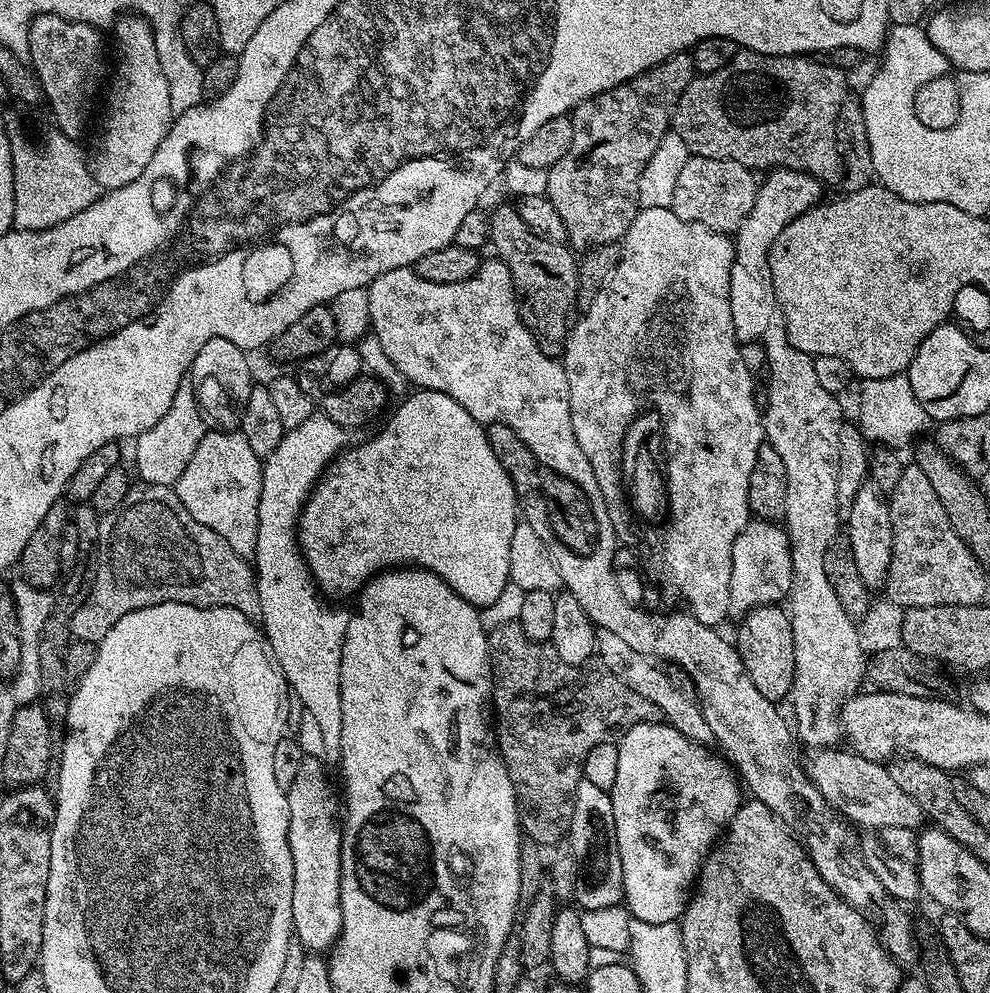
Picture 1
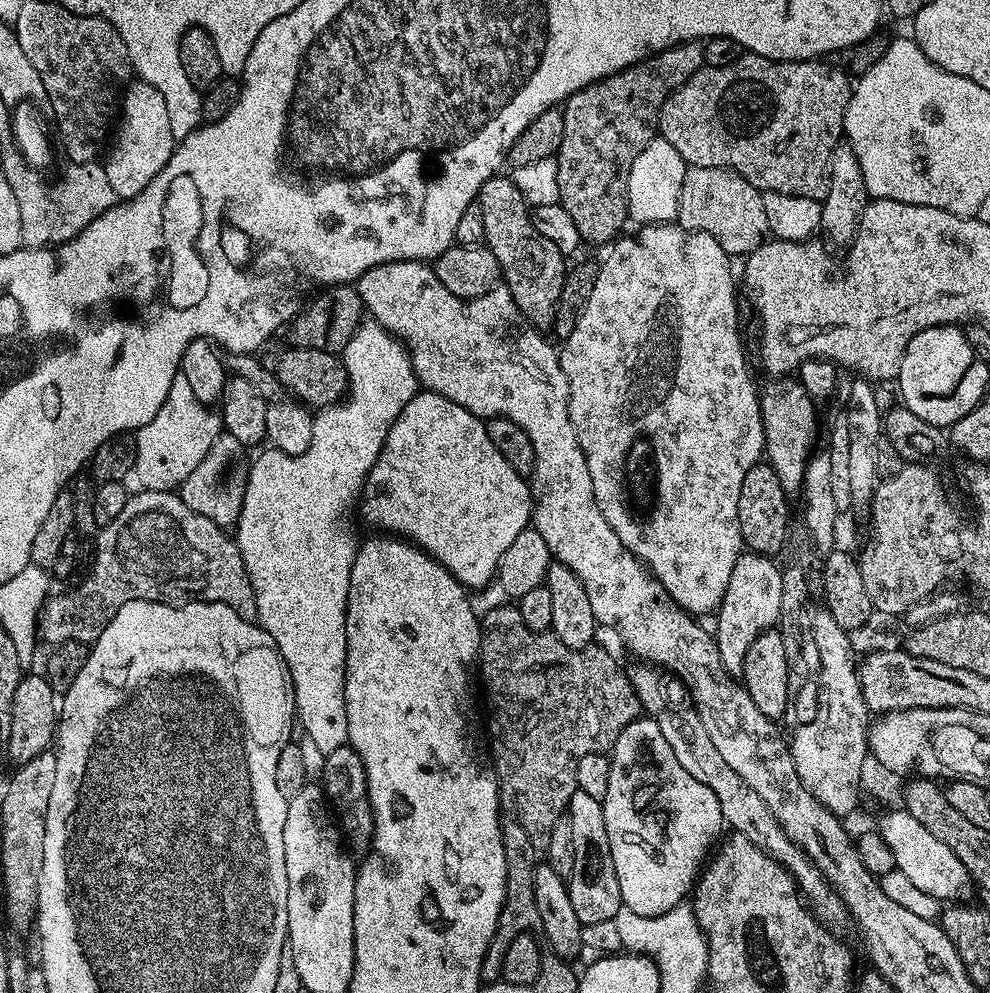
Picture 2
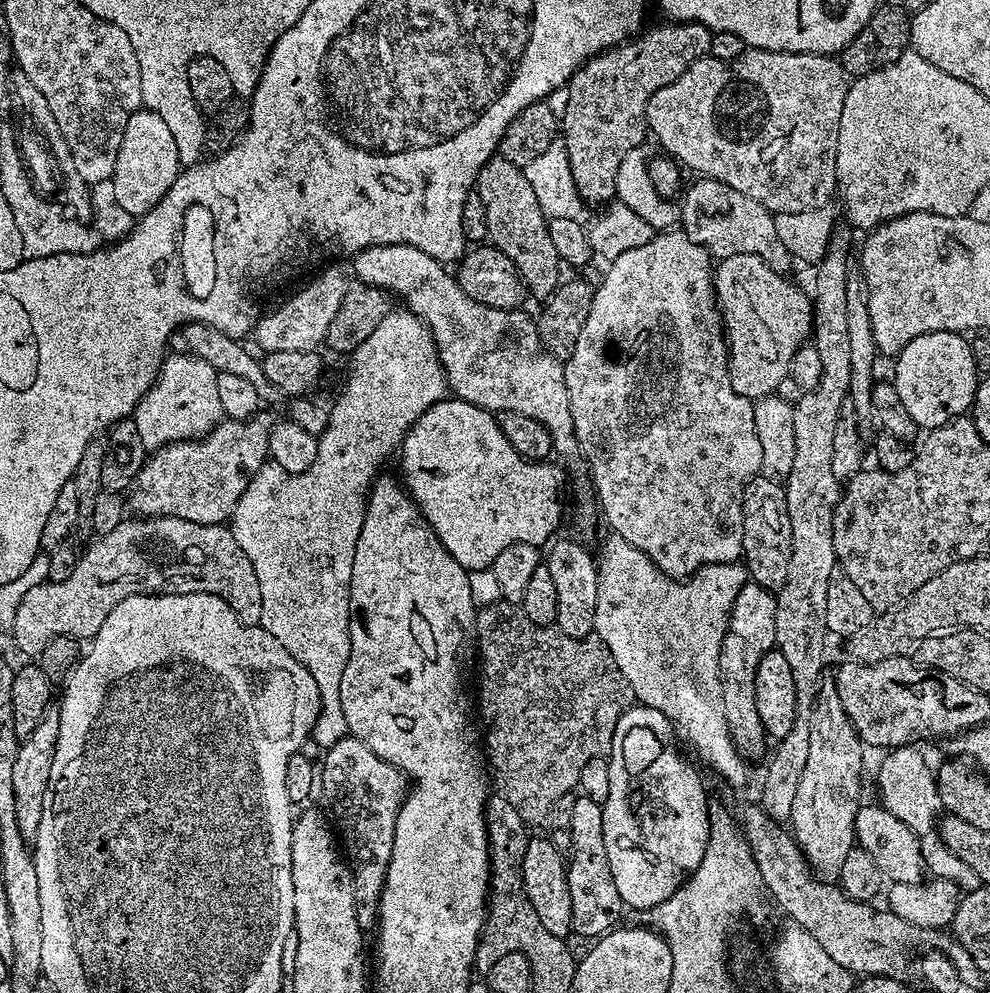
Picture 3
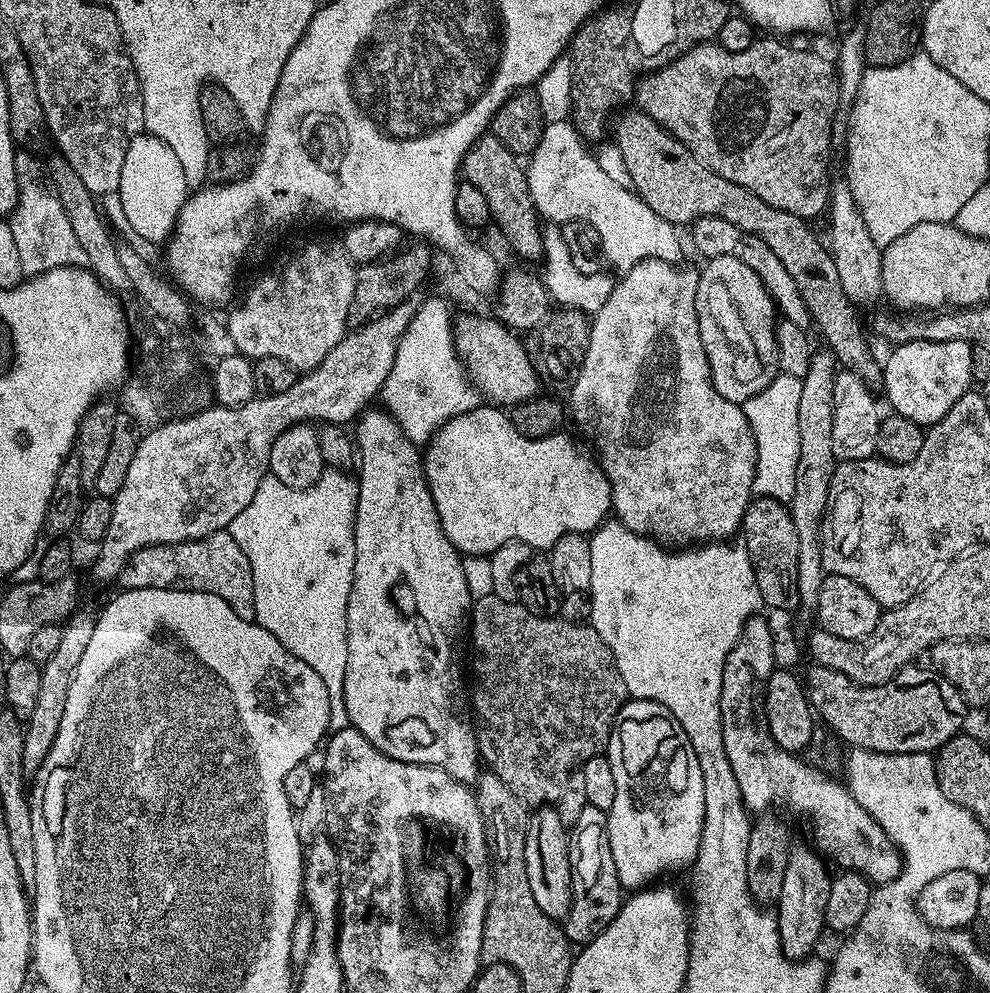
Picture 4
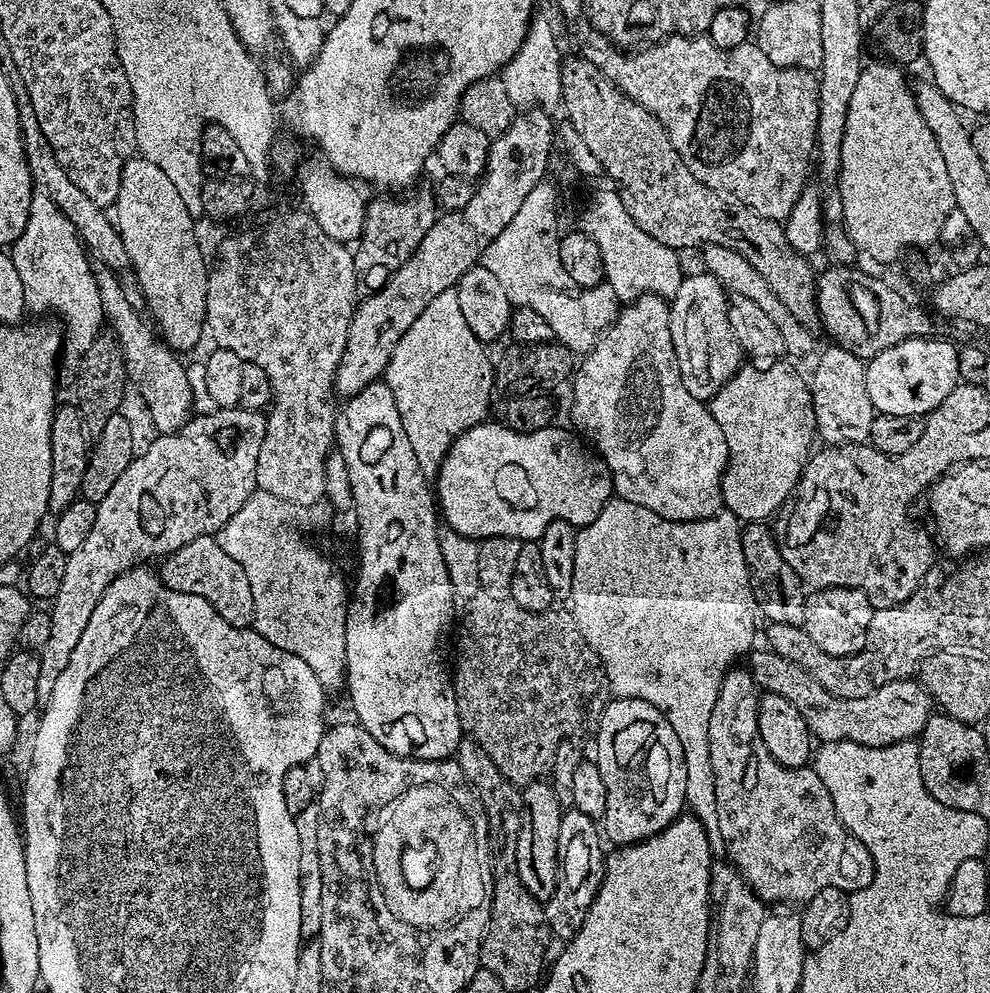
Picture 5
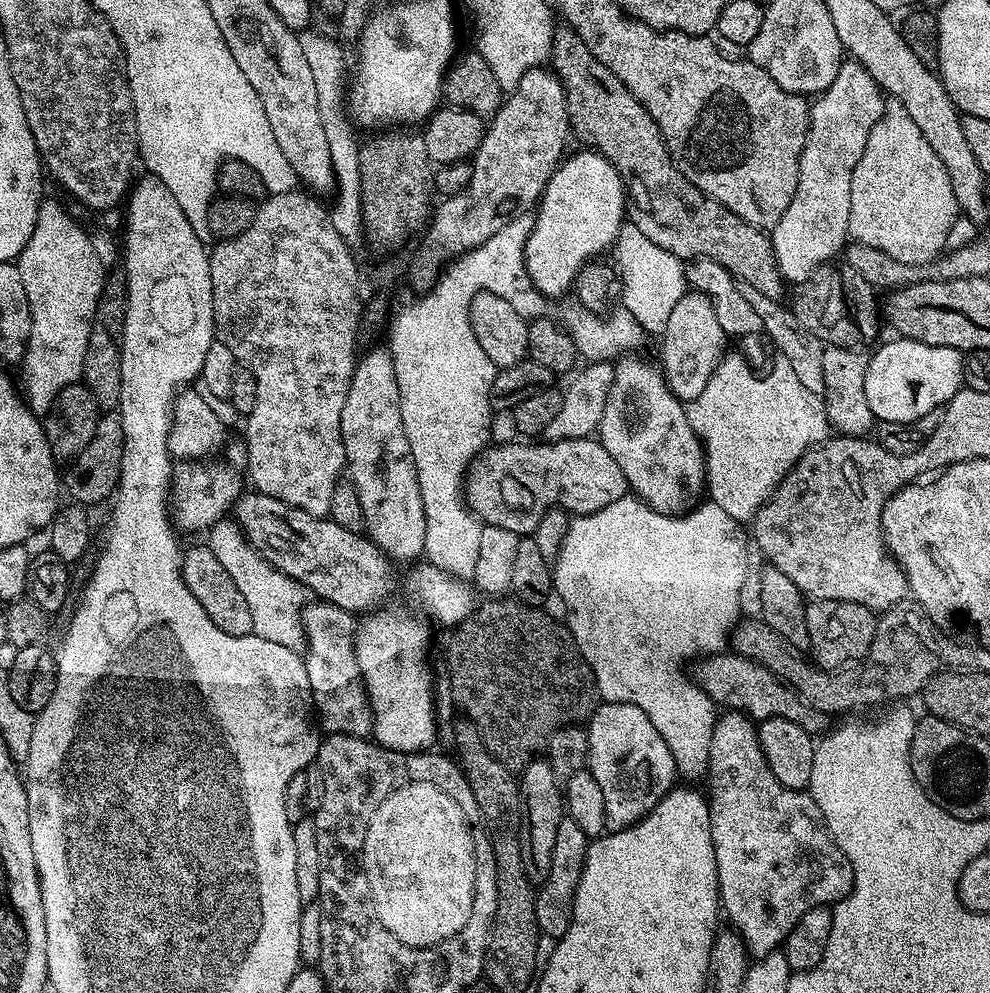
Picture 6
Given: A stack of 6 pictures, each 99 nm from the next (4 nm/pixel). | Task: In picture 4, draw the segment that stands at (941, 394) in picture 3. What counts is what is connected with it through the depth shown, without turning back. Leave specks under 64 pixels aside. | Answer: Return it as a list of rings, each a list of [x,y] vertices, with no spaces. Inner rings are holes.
[[[910,341],[891,350],[888,361],[885,359],[882,364],[882,392],[888,395],[895,415],[910,418],[915,424],[937,424],[973,383],[970,370],[973,345],[966,341]]]

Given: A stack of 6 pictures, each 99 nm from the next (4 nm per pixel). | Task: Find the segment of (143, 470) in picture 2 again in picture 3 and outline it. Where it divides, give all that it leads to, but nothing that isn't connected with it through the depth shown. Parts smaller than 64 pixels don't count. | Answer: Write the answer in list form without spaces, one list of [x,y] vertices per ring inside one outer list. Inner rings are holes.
[[[183,353],[165,357],[155,383],[136,405],[134,427],[141,447],[147,451],[174,441],[201,439],[223,419],[215,368],[193,354]]]

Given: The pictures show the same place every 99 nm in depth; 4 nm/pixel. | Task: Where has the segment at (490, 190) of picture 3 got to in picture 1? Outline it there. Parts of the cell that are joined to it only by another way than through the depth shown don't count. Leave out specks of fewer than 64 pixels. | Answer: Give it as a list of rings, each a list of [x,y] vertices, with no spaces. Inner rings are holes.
[[[511,203],[500,204],[496,209],[491,209],[488,221],[490,222],[491,247],[496,247],[495,255],[501,262],[507,264],[512,275],[522,322],[530,330],[530,334],[534,334],[542,354],[553,358],[559,357],[563,353],[564,344],[568,341],[568,334],[574,323],[572,312],[577,311],[578,260],[573,249],[567,243],[555,244],[546,238],[538,238],[538,234],[534,234],[530,230],[530,226],[526,226],[526,222],[522,222],[518,210]]]

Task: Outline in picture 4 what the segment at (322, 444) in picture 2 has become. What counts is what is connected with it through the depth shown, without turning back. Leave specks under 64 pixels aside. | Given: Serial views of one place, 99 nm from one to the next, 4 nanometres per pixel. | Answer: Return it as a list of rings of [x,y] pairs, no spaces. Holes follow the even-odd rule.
[[[428,300],[421,303],[416,309],[410,326],[402,334],[394,354],[394,366],[390,366],[390,374],[384,383],[384,389],[379,399],[384,400],[383,407],[389,416],[396,419],[400,429],[412,439],[413,444],[424,446],[439,432],[447,420],[453,420],[464,412],[471,412],[477,407],[478,393],[465,369],[464,362],[456,351],[456,338],[454,335],[454,315],[448,309],[449,301]],[[331,471],[321,472],[315,484],[303,490],[286,488],[283,486],[262,486],[250,498],[250,506],[234,518],[230,525],[230,535],[232,541],[240,547],[242,554],[247,558],[248,565],[252,571],[252,585],[254,586],[254,610],[256,611],[255,623],[265,628],[278,640],[283,648],[292,656],[296,656],[310,670],[314,670],[322,678],[329,694],[340,694],[344,691],[344,679],[346,678],[346,606],[348,605],[348,595],[352,589],[352,575],[354,574],[354,538],[356,537],[356,509],[354,507],[354,492],[351,487],[347,488],[340,480],[335,480]]]

